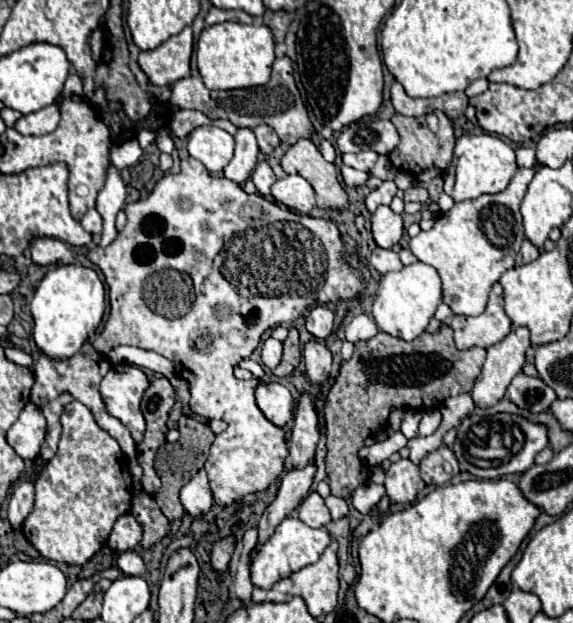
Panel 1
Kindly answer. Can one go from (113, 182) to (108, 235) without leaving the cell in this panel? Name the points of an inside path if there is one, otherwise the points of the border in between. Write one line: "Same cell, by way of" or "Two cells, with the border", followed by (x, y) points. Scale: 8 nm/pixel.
Same cell, by way of (112, 208)

